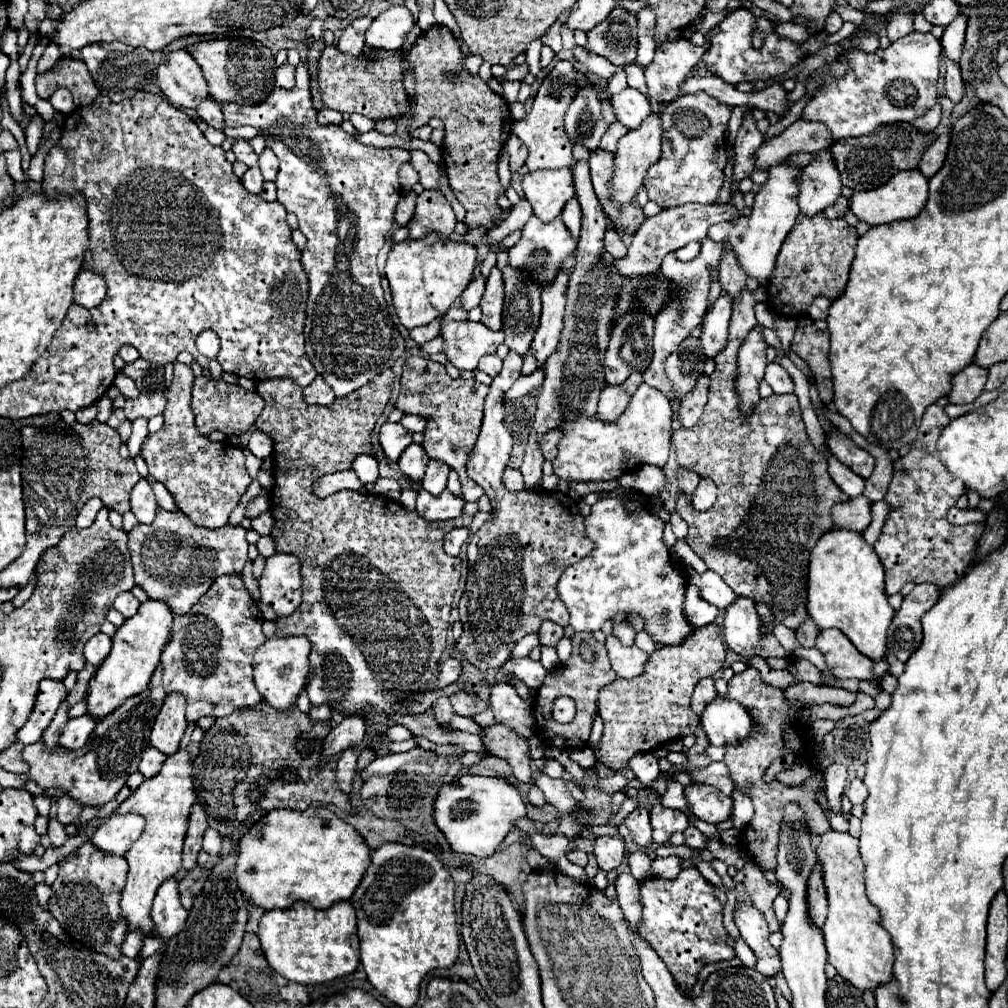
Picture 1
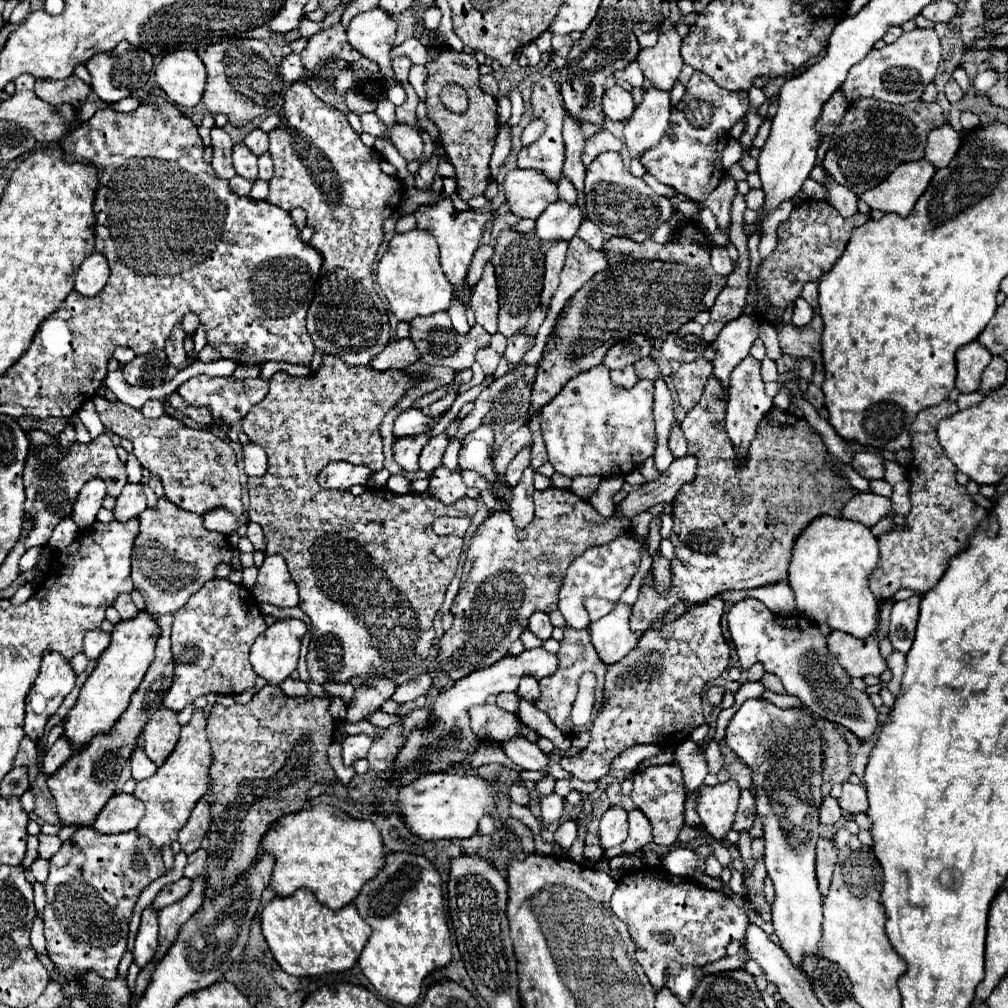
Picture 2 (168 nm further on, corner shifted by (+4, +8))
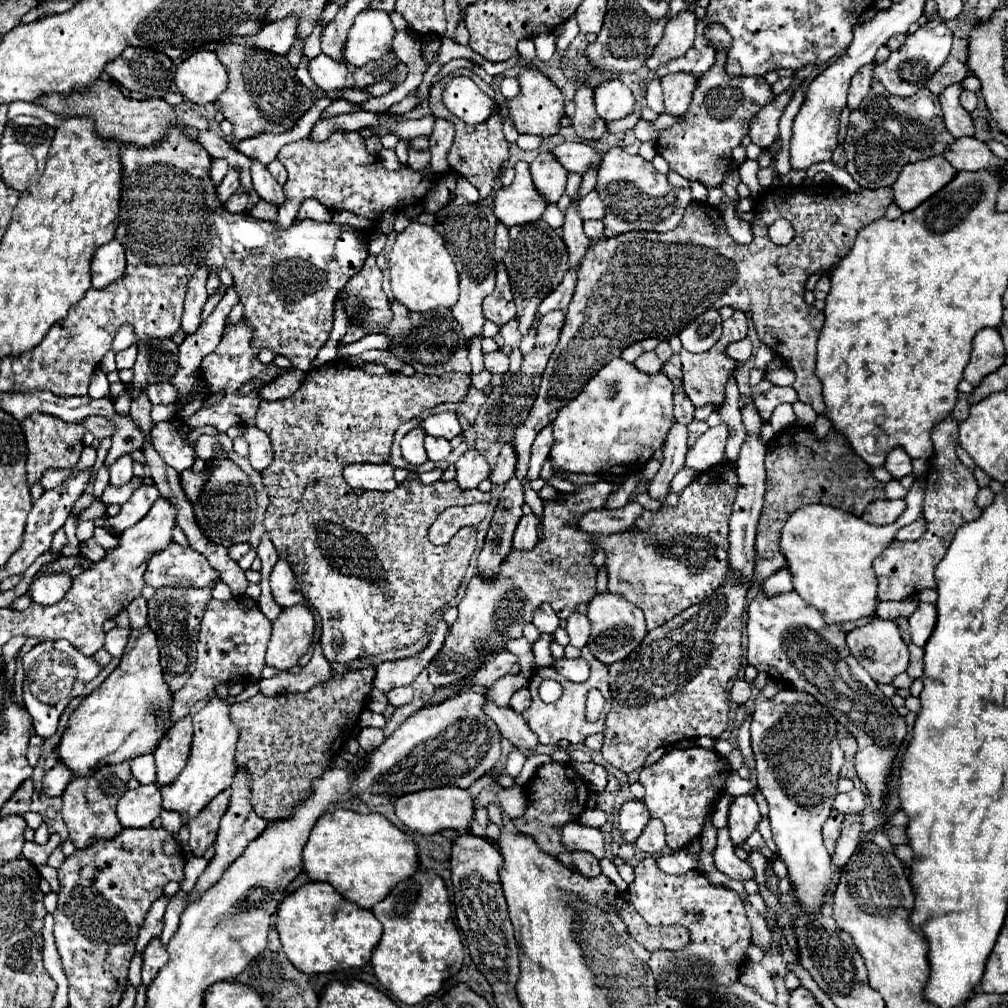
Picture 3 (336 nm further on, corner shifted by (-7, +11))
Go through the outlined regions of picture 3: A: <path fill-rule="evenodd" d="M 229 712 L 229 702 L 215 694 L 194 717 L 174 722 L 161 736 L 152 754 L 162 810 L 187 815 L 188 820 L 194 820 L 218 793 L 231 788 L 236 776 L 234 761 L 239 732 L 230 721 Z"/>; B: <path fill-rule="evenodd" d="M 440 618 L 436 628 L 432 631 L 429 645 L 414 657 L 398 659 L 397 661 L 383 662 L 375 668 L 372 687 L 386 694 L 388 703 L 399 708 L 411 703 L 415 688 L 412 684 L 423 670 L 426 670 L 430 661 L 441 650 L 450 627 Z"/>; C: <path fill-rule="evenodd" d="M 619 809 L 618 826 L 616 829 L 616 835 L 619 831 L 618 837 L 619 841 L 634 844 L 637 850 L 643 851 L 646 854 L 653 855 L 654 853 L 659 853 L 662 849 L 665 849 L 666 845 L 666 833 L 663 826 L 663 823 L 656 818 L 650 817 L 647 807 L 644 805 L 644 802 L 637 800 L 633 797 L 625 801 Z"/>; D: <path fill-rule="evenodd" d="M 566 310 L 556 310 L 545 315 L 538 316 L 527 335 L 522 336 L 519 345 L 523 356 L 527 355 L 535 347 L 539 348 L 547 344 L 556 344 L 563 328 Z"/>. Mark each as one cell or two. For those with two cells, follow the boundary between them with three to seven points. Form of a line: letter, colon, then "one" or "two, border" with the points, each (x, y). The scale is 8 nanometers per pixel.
A: two, border (192, 717), (193, 733), (186, 762), (174, 779), (158, 786)
B: two, border (411, 685), (406, 684), (394, 687), (386, 694)
C: two, border (652, 818), (646, 823), (634, 844)
D: two, border (538, 317), (535, 329), (536, 335), (534, 337), (534, 344), (536, 346)

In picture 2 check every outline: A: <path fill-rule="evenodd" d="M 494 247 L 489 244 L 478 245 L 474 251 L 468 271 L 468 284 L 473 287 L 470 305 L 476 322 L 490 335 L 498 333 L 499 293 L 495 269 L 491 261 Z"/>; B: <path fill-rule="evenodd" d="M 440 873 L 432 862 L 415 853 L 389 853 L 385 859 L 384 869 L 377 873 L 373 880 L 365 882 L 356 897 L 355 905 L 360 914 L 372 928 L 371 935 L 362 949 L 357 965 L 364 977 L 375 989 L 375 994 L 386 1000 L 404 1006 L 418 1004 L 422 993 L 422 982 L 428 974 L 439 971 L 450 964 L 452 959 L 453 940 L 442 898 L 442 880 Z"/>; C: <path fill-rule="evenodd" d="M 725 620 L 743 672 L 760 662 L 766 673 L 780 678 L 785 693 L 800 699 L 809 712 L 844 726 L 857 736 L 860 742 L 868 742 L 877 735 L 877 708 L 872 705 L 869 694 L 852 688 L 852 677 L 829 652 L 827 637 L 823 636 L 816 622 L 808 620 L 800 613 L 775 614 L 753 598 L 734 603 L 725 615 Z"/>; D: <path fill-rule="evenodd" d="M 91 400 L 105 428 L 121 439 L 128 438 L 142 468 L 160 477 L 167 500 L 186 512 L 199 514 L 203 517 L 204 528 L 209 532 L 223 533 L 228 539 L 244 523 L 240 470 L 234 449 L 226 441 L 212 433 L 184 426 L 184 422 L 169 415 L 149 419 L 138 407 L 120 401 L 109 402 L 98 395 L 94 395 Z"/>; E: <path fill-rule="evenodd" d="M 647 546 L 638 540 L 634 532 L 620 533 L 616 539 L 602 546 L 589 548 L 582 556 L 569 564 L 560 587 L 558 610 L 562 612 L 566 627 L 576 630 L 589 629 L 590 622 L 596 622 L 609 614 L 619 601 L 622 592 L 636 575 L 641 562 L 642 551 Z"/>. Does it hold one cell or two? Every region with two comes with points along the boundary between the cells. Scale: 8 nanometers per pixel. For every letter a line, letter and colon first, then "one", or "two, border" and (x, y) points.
A: two, border (490, 262), (483, 268), (481, 275), (473, 286)
B: one
C: one
D: two, border (203, 516), (213, 507), (224, 507), (237, 517), (242, 518)
E: two, border (614, 603), (599, 596), (586, 596), (582, 600), (582, 605), (590, 621)

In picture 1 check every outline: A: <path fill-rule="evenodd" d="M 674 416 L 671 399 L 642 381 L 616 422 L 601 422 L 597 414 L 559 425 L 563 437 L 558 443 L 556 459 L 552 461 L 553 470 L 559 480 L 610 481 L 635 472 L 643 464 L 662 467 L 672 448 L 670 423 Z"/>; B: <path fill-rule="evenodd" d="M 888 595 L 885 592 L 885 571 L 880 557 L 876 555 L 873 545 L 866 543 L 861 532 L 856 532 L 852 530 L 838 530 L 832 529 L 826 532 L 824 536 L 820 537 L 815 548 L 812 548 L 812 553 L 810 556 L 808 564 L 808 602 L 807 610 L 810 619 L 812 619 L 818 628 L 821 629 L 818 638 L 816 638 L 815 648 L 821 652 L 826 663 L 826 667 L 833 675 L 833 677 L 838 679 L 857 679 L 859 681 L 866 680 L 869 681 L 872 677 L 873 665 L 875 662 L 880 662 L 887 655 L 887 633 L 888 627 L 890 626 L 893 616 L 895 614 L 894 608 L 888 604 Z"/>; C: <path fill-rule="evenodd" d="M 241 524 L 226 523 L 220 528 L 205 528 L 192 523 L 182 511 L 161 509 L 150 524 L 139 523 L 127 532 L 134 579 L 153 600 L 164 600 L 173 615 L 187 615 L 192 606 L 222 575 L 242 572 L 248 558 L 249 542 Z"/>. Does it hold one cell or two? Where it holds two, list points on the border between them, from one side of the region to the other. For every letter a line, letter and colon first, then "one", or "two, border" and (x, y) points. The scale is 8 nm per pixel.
A: one
B: two, border (821, 630), (836, 627), (874, 662)
C: one

